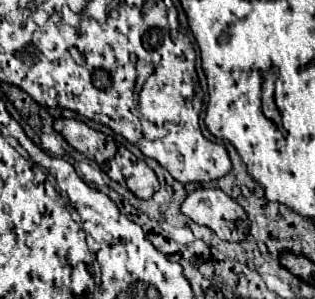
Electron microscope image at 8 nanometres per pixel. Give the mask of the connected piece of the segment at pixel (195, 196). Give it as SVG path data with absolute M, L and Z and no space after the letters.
M195 189L187 195L181 211L195 223L207 225L225 241L243 241L249 223L243 207L221 189Z

